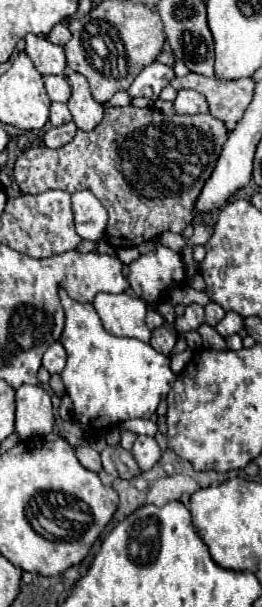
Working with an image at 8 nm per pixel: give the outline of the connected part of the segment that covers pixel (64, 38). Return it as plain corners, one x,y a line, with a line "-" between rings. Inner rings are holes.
56,24
50,34
48,34
48,40
52,44
58,44
58,46
64,46
68,40
70,40
70,30
64,26
64,24

